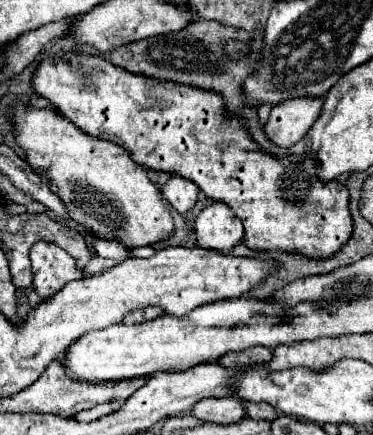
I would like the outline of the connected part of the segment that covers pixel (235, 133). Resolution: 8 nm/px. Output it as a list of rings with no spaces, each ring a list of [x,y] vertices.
[[[76,47],[70,49],[70,51],[58,53],[58,59],[50,57],[50,59],[40,61],[38,67],[32,73],[32,89],[34,89],[36,95],[48,99],[66,119],[70,119],[84,133],[126,147],[126,151],[128,151],[128,155],[132,155],[134,163],[142,165],[144,169],[166,171],[166,173],[176,173],[180,177],[186,177],[186,179],[194,181],[200,187],[200,191],[204,191],[206,197],[210,197],[212,201],[226,203],[236,213],[236,217],[242,219],[242,223],[244,223],[244,245],[248,249],[252,249],[252,251],[288,251],[288,253],[298,253],[298,255],[304,255],[304,257],[310,257],[310,259],[330,259],[352,237],[352,227],[354,225],[352,225],[352,215],[350,215],[350,207],[348,207],[348,201],[350,201],[348,189],[342,183],[338,183],[338,181],[322,183],[314,175],[316,161],[312,161],[310,157],[306,157],[306,159],[278,159],[278,157],[268,157],[266,153],[262,153],[260,147],[248,137],[244,125],[238,119],[224,117],[224,99],[222,99],[222,95],[216,95],[212,91],[202,91],[202,89],[192,89],[192,87],[176,85],[176,83],[162,83],[162,81],[156,81],[156,79],[142,77],[142,75],[132,75],[132,73],[128,73],[128,71],[124,71],[124,69],[108,63],[106,59],[94,57],[90,53],[82,53]]]

